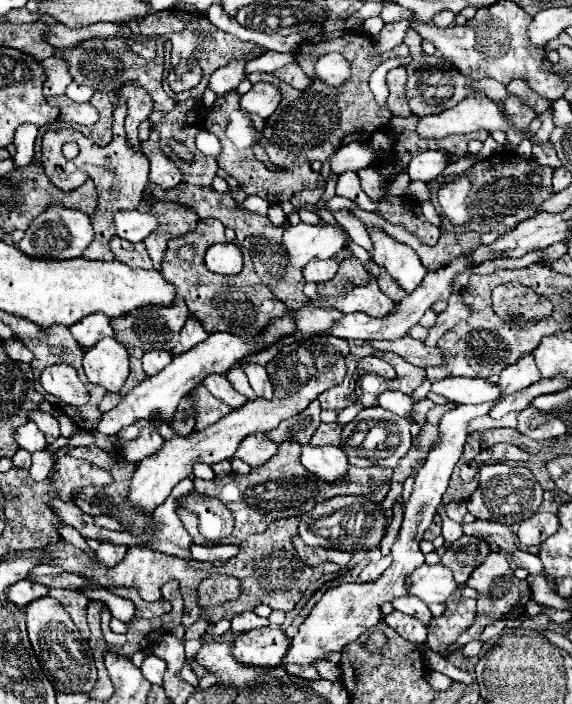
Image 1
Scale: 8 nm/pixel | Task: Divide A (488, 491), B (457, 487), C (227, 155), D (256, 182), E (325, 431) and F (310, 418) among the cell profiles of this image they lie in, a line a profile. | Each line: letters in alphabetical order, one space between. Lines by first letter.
A
B
C D
E
F

